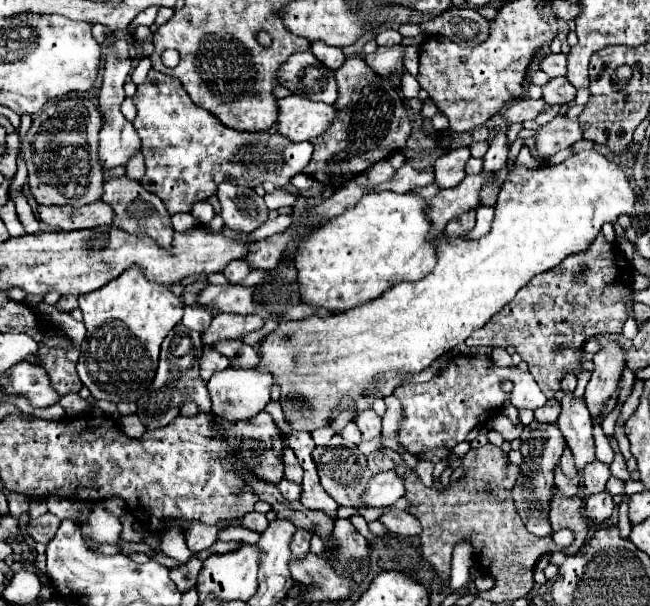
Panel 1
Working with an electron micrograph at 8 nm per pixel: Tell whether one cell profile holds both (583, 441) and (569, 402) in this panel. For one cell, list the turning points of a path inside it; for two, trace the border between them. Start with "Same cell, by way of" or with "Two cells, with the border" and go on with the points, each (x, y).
Same cell, by way of (575, 421)

